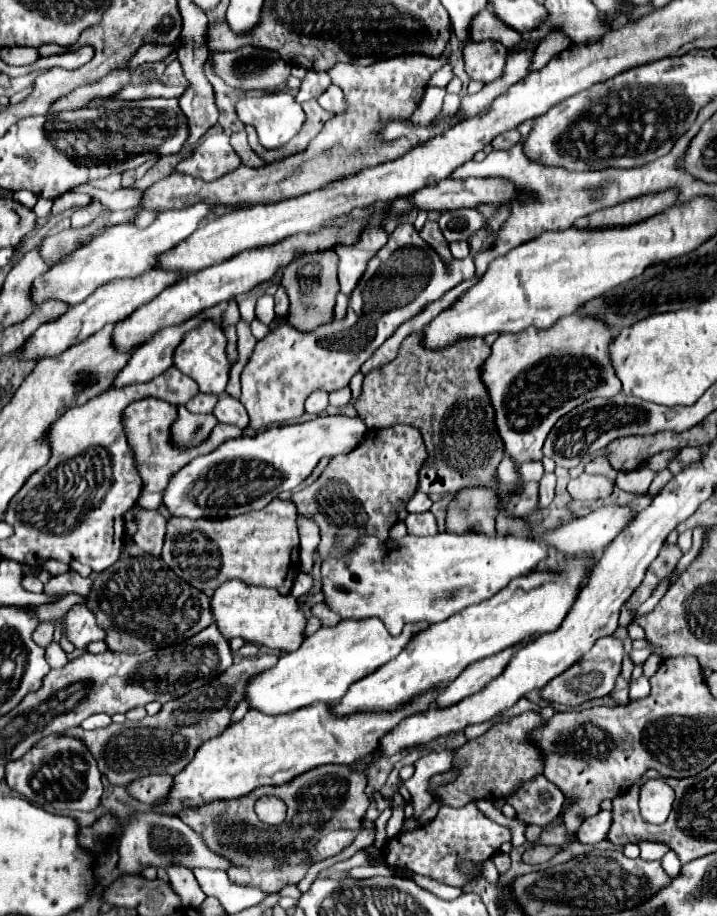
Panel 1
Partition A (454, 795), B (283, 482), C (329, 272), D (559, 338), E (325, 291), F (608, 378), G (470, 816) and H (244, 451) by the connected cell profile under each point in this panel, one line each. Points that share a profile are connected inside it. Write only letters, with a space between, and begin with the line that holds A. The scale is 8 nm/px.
A
B H
C E
D F
G

